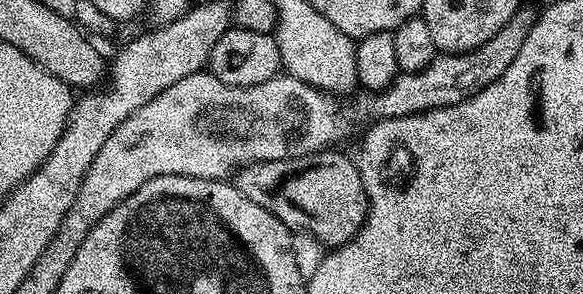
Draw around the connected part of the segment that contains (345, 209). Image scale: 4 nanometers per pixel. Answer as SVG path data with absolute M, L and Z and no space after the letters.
M325 150L303 160L251 165L243 173L243 190L293 233L313 236L329 249L338 248L353 240L364 225L368 217L368 199L357 161L336 151L340 150Z

